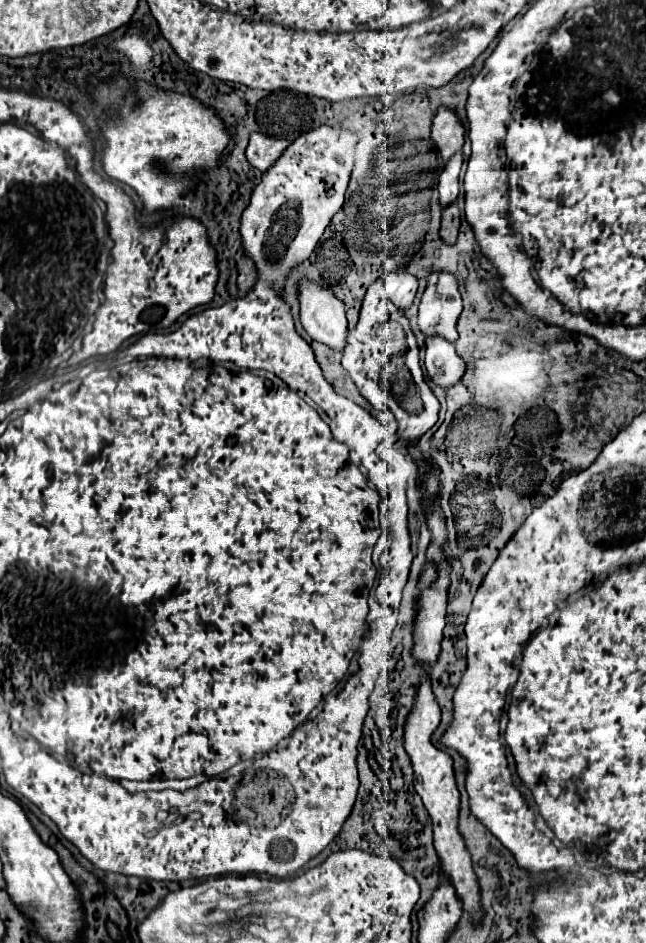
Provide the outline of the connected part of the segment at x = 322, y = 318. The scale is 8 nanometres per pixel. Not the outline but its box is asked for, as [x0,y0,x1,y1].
[301,282,347,350]

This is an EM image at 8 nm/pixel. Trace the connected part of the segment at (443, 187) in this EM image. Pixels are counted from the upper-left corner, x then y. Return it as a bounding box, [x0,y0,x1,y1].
[439,154,463,208]

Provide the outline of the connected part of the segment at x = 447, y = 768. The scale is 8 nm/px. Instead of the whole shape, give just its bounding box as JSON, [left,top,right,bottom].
[405,678,477,910]

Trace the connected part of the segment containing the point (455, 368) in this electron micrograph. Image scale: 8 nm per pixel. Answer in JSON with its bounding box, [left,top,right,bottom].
[425,338,465,390]

